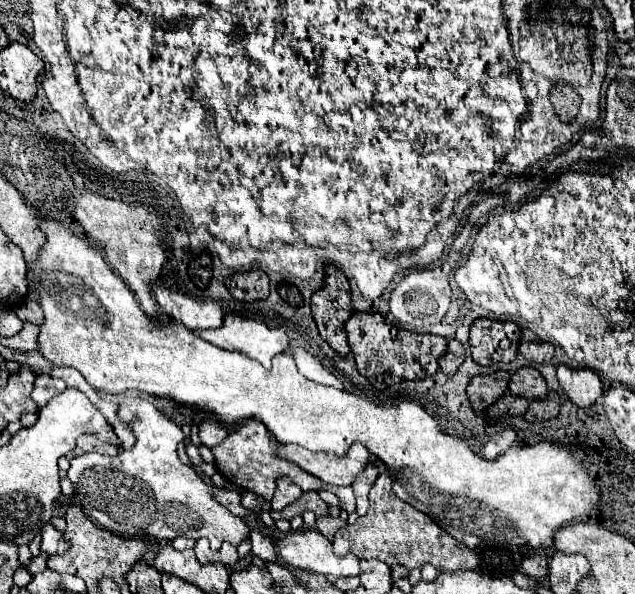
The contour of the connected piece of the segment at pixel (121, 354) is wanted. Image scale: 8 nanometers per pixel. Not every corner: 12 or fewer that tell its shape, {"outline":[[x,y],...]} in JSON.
{"outline":[[66,226],[30,264],[40,354],[256,418],[468,548],[548,548],[600,490],[552,442],[484,460],[424,408],[266,370],[144,314]]}

